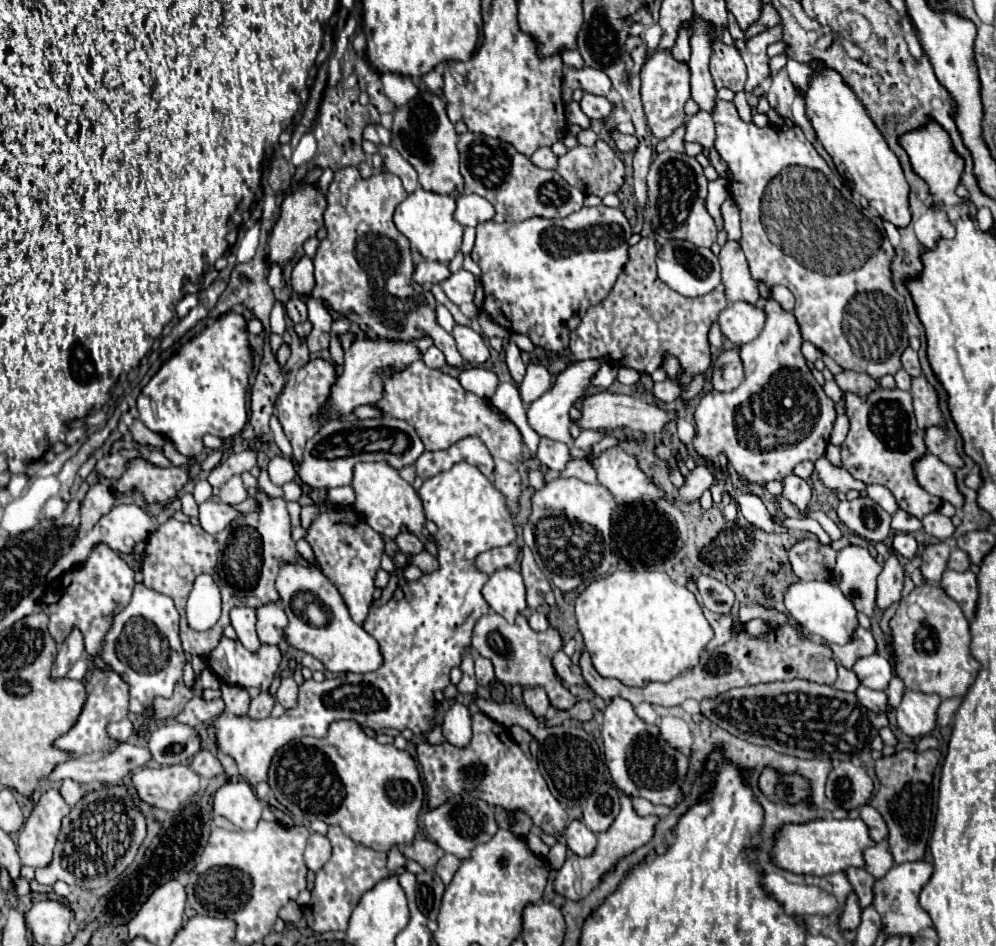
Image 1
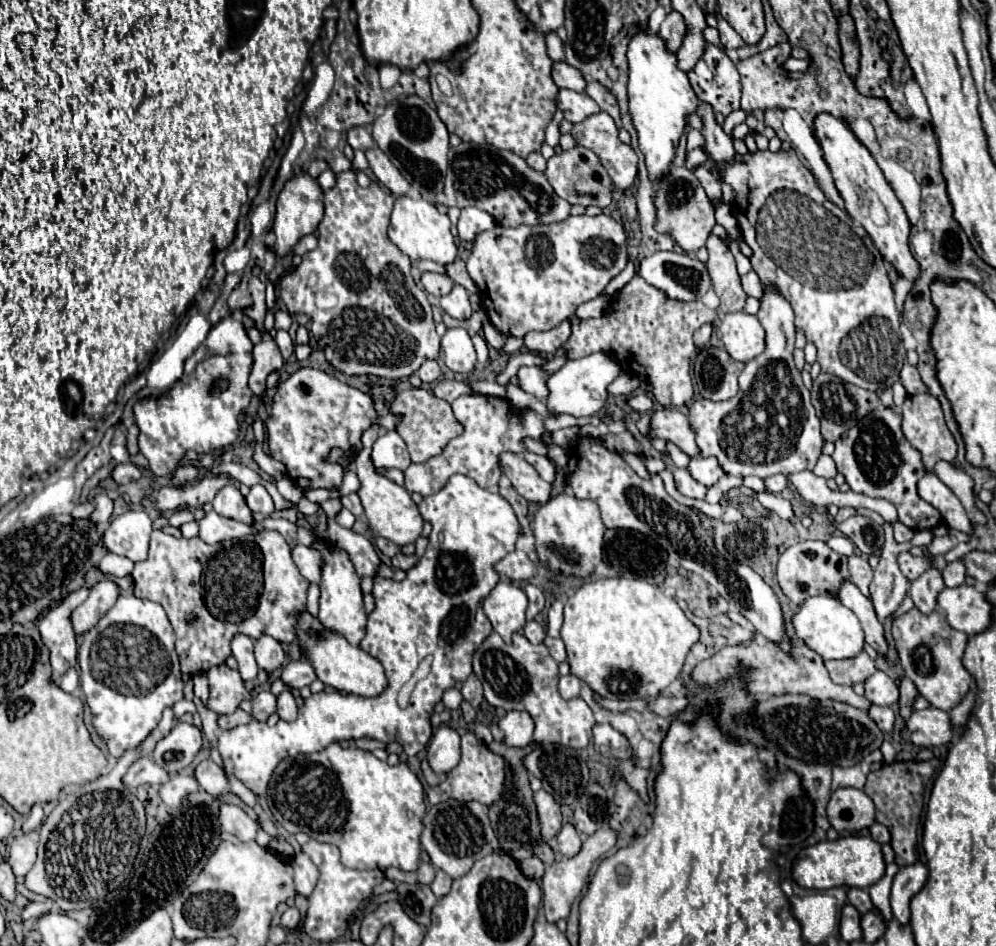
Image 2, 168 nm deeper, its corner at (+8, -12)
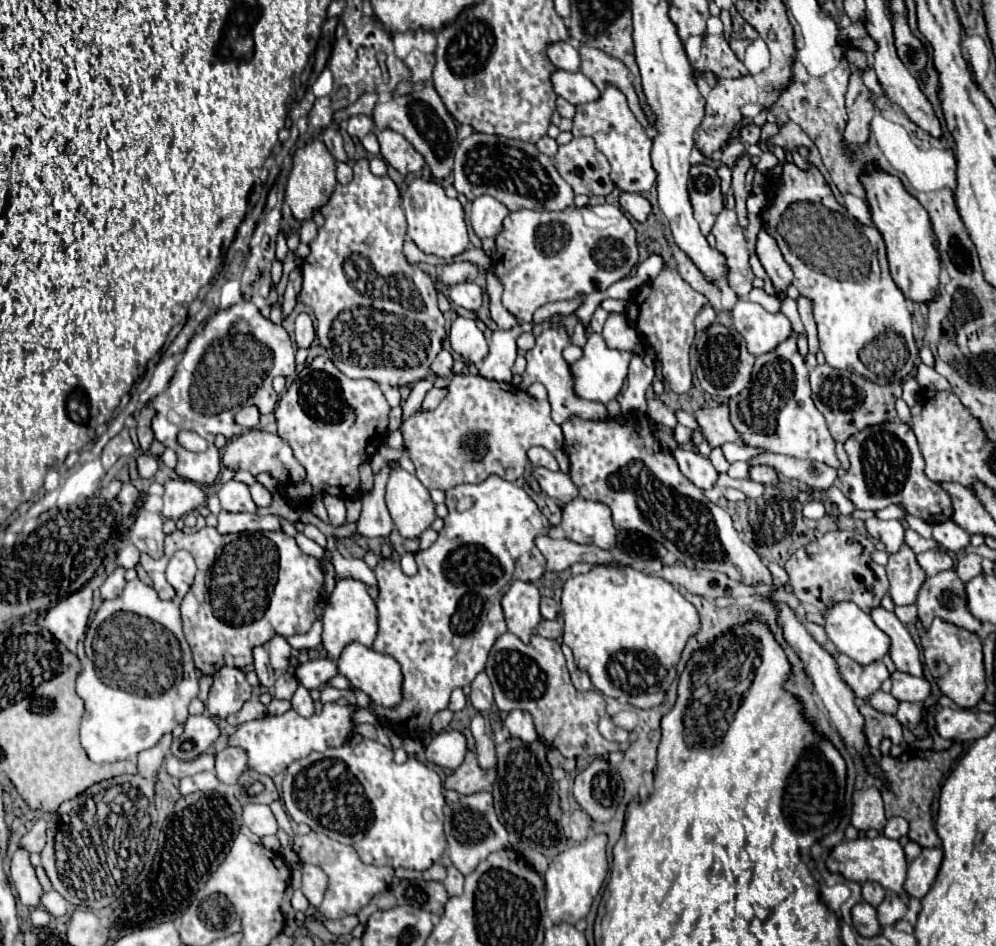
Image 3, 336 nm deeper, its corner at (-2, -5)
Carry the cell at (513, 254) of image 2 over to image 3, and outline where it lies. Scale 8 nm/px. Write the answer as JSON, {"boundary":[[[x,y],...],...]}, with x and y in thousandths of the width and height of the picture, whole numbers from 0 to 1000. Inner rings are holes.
{"boundary":[[[599,217],[599,219],[569,219],[567,223],[515,223],[505,234],[505,244],[497,251],[497,286],[507,303],[505,322],[521,339],[533,339],[535,331],[555,318],[573,316],[579,310],[591,312],[597,305],[609,305],[621,295],[628,295],[640,280],[642,267],[638,257],[638,242],[619,217]]]}

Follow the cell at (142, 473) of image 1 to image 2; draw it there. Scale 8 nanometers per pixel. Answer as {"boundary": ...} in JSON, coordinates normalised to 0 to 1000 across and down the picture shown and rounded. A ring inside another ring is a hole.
{"boundary":[[[198,488],[198,490],[182,490],[182,493],[174,499],[172,507],[174,507],[174,512],[184,514],[184,512],[188,512],[188,510],[194,510],[194,507],[200,503],[200,497],[202,497],[202,490],[200,490],[200,488]]]}

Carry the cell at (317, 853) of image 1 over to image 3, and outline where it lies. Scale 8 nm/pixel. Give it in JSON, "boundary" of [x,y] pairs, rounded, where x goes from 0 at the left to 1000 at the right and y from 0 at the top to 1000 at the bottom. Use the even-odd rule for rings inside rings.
{"boundary":[[[304,914],[302,942],[308,948],[310,957],[320,959],[322,952],[324,952],[326,940],[328,940],[328,925],[324,923],[324,919],[320,919],[316,914]]]}

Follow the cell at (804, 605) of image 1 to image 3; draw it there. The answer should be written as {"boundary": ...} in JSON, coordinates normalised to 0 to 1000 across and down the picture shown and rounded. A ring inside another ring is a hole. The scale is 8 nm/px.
{"boundary":[[[846,635],[846,637],[840,637],[834,644],[830,644],[828,669],[838,680],[842,690],[852,692],[862,703],[872,703],[872,701],[885,699],[893,690],[893,682],[895,682],[895,675],[877,659],[877,654],[854,635]]]}

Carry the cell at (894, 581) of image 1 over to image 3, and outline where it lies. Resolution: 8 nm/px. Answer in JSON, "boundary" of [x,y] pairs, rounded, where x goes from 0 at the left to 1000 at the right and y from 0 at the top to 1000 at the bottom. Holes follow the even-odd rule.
{"boundary":[[[905,576],[901,585],[893,587],[891,610],[895,616],[893,629],[899,640],[917,640],[927,614],[931,612],[929,604],[919,591],[919,585],[911,576]]]}

